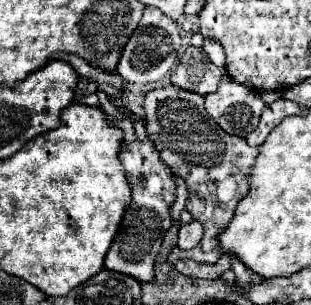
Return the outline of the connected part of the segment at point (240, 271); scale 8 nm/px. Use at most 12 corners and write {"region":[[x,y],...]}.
{"region":[[231,256],[235,280],[239,284],[255,284],[261,280],[239,258]]}

